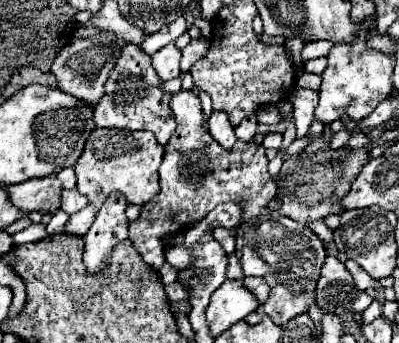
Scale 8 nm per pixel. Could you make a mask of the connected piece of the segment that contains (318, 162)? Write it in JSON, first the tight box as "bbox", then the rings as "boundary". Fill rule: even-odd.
{"bbox":[278,149,368,223],"boundary":[[[326,149],[318,151],[314,155],[300,153],[288,161],[284,161],[284,169],[280,175],[280,183],[288,183],[280,187],[280,209],[278,213],[296,219],[300,223],[304,221],[318,221],[336,211],[336,199],[340,195],[346,195],[348,183],[352,183],[352,177],[356,177],[364,163],[368,163],[368,149]]]}

